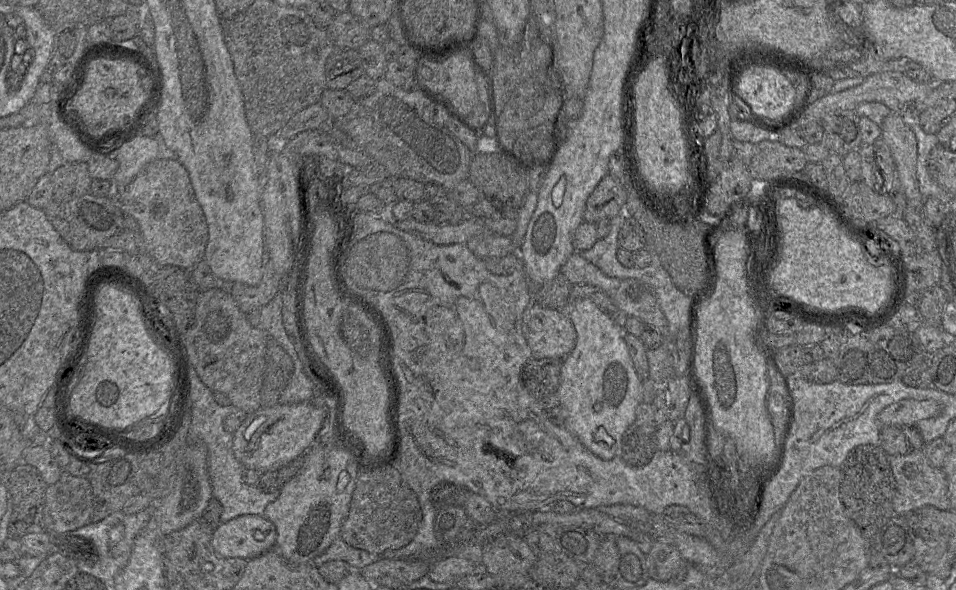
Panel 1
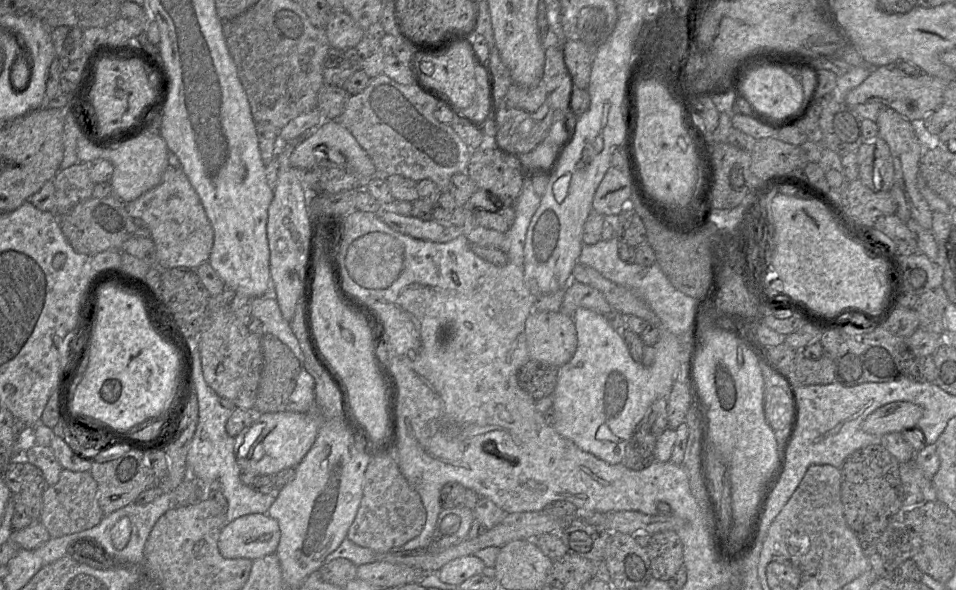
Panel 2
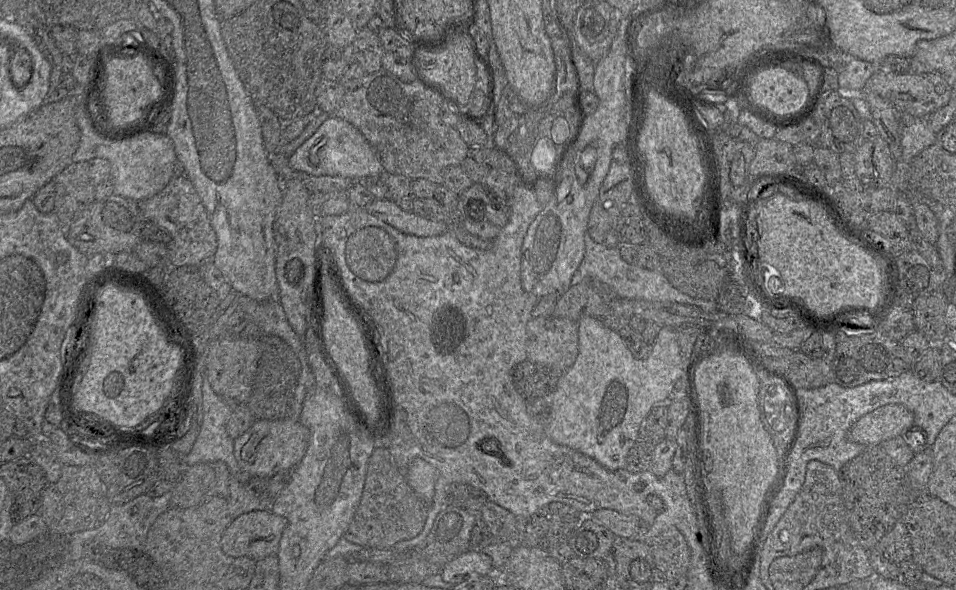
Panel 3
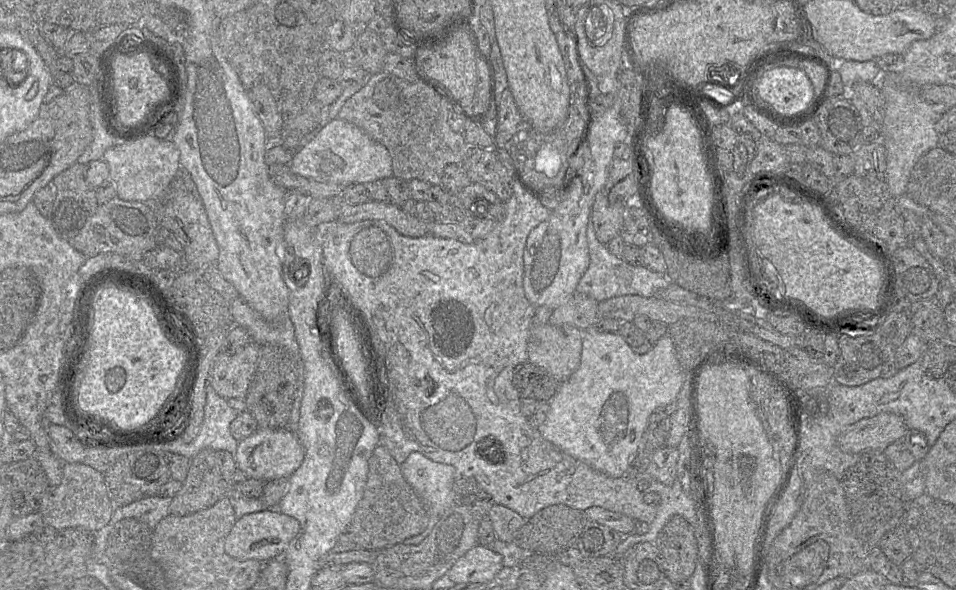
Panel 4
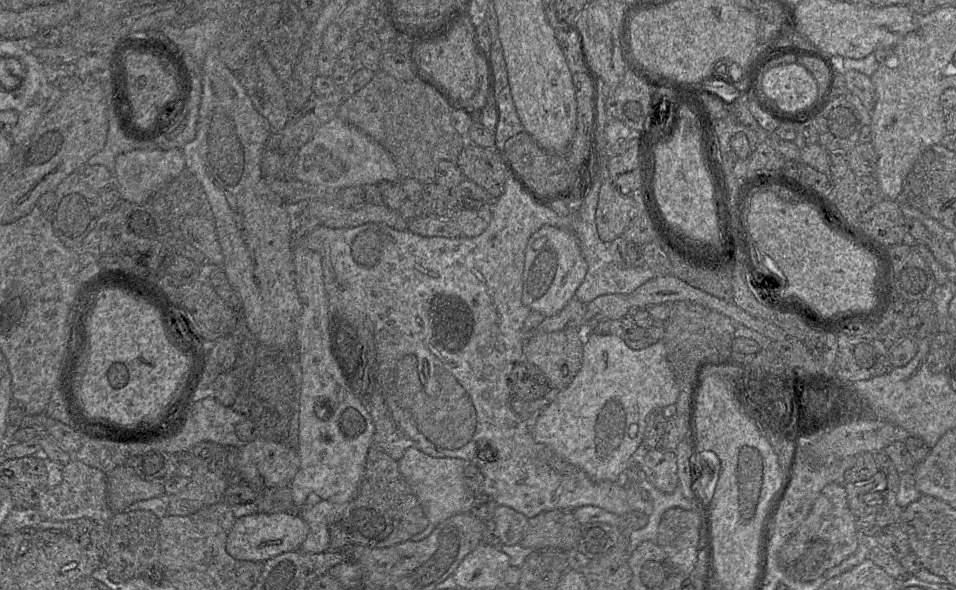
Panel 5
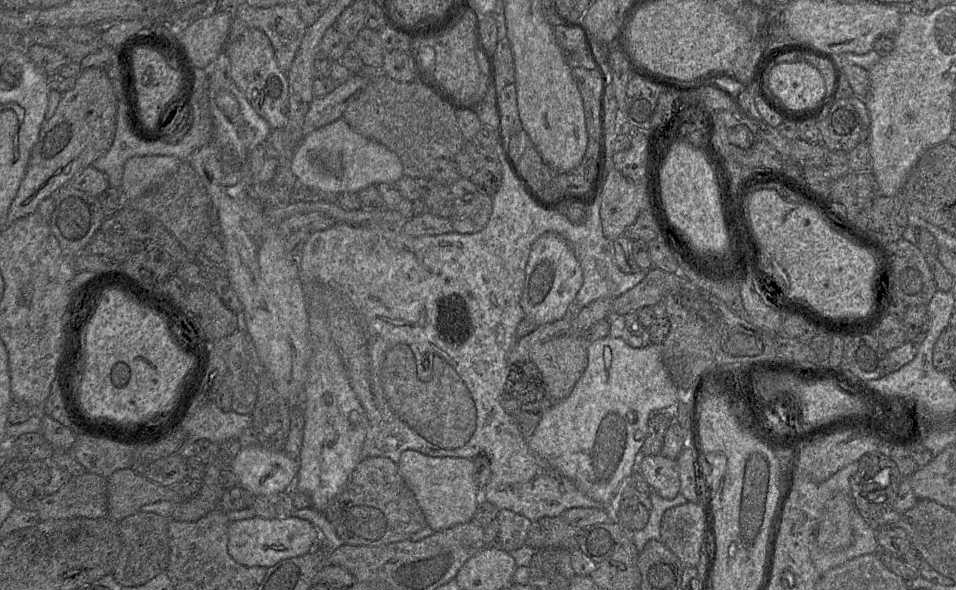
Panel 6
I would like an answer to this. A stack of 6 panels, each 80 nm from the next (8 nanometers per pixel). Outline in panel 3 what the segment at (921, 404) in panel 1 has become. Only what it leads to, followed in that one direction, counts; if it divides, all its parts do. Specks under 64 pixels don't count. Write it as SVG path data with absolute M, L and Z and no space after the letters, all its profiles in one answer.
M888 404L861 417L848 431L849 440L879 446L914 426L914 415L901 404Z

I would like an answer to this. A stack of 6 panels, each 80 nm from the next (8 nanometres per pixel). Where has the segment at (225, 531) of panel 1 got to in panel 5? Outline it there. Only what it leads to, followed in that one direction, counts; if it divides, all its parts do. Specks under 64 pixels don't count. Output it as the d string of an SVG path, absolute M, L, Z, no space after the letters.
M295 511L246 515L236 519L226 541L226 551L240 561L265 562L281 553L298 550L309 526Z

